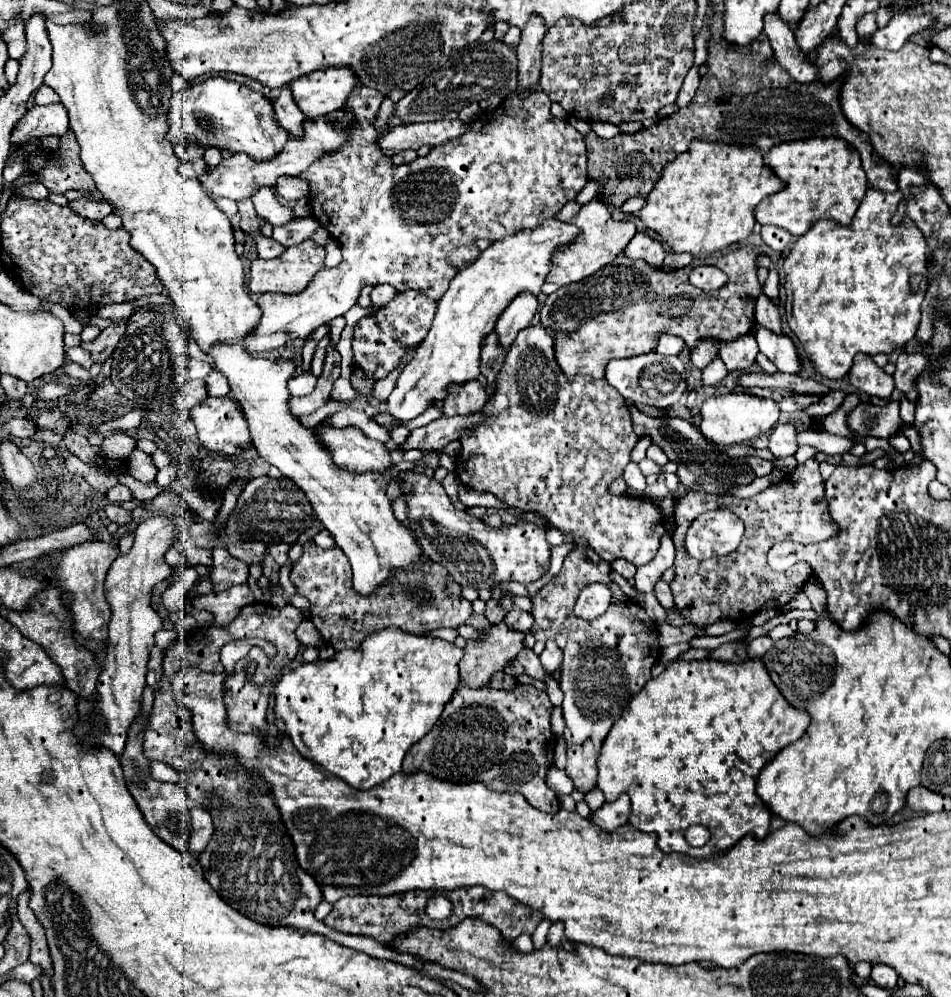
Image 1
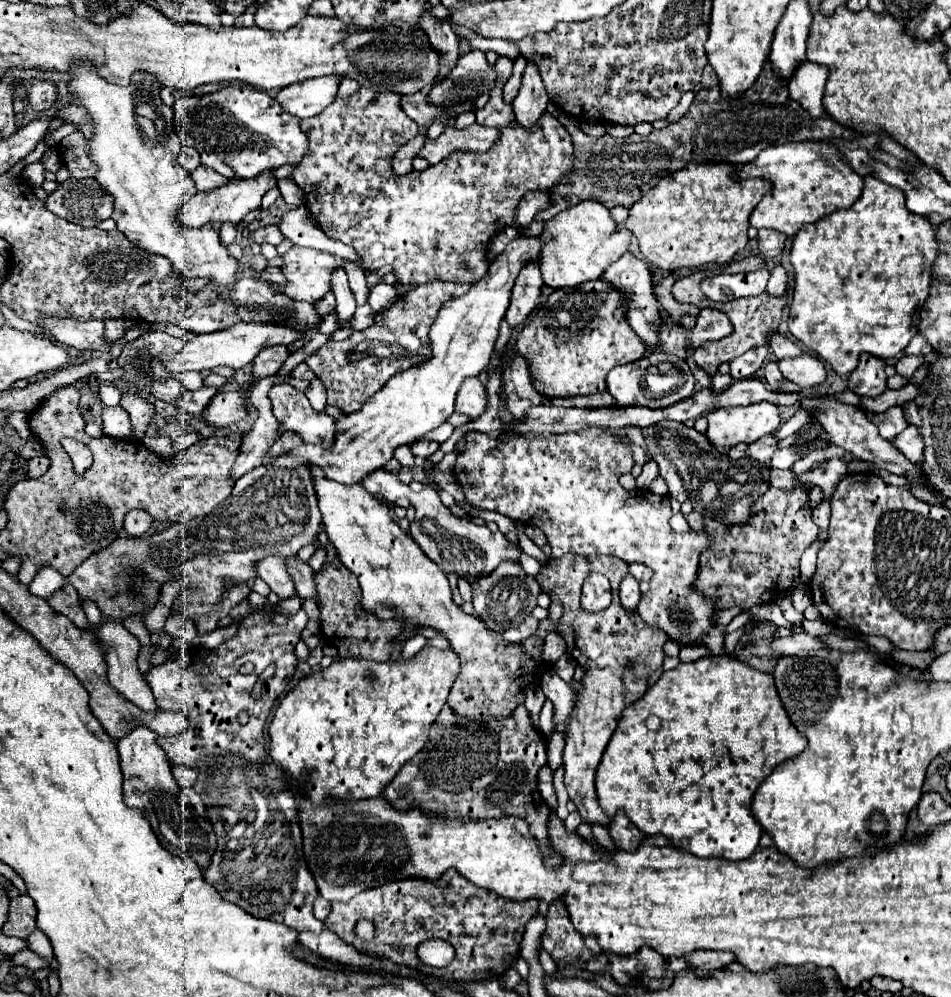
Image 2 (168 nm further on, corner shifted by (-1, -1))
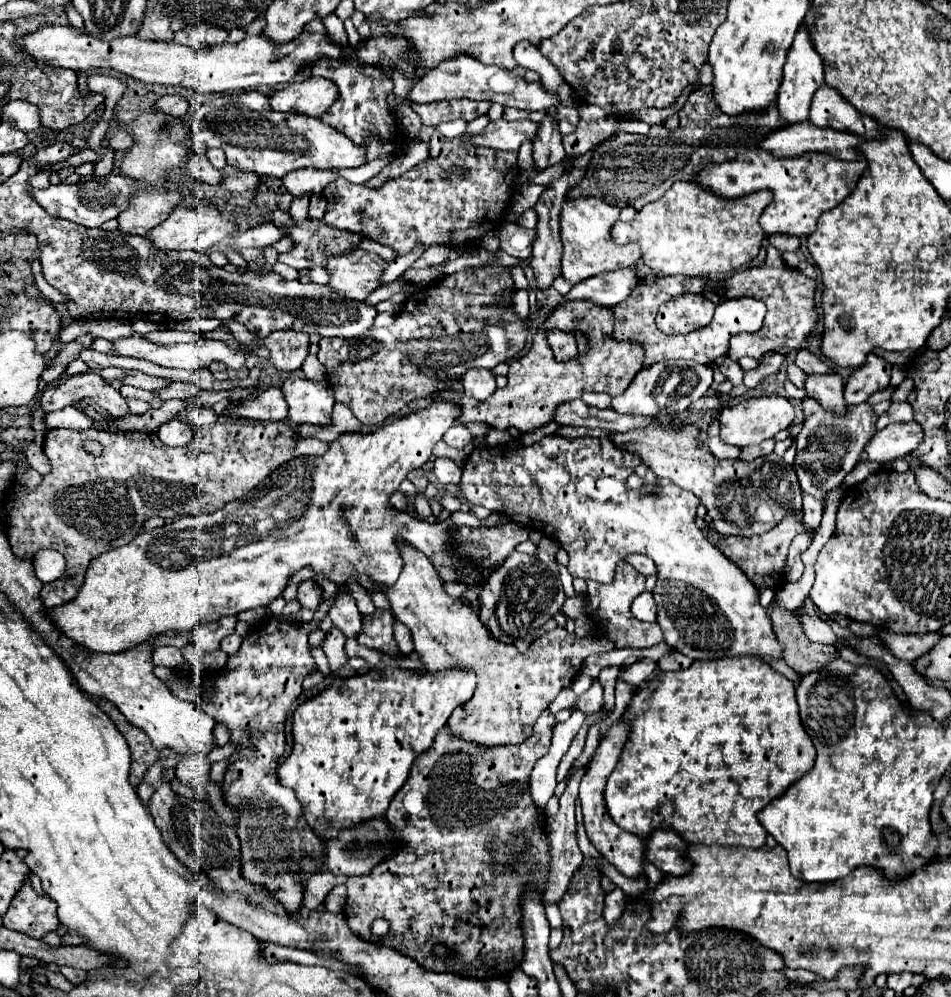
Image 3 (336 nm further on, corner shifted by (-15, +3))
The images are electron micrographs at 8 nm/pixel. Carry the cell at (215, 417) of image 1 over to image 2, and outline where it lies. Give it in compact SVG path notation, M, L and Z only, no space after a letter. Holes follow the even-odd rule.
M199 388L199 390L185 390L183 396L179 398L177 406L183 408L187 414L191 416L201 416L205 412L205 408L209 406L209 400L213 400L213 396L217 394L217 388Z

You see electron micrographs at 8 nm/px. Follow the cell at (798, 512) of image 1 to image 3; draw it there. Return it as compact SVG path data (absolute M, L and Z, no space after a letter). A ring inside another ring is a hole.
M793 512L791 516L785 516L773 530L769 530L763 536L751 536L751 538L727 536L723 542L717 544L717 548L729 560L733 560L759 590L765 590L767 586L775 588L777 584L783 582L783 570L785 570L785 564L787 564L789 544L801 532L805 532L805 528L803 528L803 512Z

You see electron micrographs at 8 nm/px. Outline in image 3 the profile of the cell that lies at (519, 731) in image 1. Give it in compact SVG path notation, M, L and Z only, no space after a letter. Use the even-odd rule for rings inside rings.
M547 710L539 716L537 724L535 724L535 730L533 730L533 736L529 740L525 740L523 744L519 746L501 746L501 748L479 748L479 746L473 746L473 744L459 744L455 740L455 736L451 736L451 732L447 728L443 728L433 746L423 752L415 762L413 762L413 768L411 768L411 774L409 774L409 780L405 782L405 786L395 794L395 798L391 800L389 804L389 810L385 812L385 820L387 824L391 824L391 828L395 828L395 836L399 836L399 840L403 840L403 848L399 848L399 852L393 852L387 860L383 860L381 864L377 864L367 876L361 876L357 878L357 882L347 882L347 904L345 904L345 916L349 920L349 928L361 936L363 940L371 940L375 944L385 944L385 946L391 946L393 950L397 952L403 952L405 956L411 956L411 960L417 960L421 968L427 968L431 972L451 972L451 974L459 974L459 976L465 976L465 978L491 978L491 976L497 976L497 978L505 978L509 972L513 972L515 968L519 968L521 960L523 960L523 934L521 934L521 896L525 892L525 884L535 884L539 886L541 892L545 892L545 876L547 876L547 862L549 862L549 844L547 844L547 836L543 832L543 822L539 820L539 812L535 810L533 806L533 800L529 796L529 776L531 776L531 770L535 766L535 762L547 754L547 748L551 746L551 724L555 724L555 718L553 714ZM407 790L421 790L423 796L425 796L425 806L421 810L419 816L407 816L407 812L403 810L403 796ZM511 836L527 836L527 852L523 852L523 864L519 864L519 876L493 876L491 872L491 852L487 852L487 848L491 848L491 844L505 844L507 840L511 840ZM461 894L477 894L477 902L475 902L475 896L473 896L473 902L467 902L465 904L471 904L471 910L467 910L467 906L463 904L463 896ZM375 918L383 918L389 922L391 930L387 936L373 936L369 932L371 928L371 922ZM437 944L443 944L451 956L447 958L437 958L433 954L433 946Z

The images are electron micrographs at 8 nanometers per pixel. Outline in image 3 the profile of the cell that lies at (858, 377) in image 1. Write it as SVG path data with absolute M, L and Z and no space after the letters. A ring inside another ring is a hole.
M875 354L867 356L867 364L863 364L863 368L855 368L849 374L849 380L845 384L847 404L861 404L873 392L885 390L889 386L889 378L891 378L891 364Z

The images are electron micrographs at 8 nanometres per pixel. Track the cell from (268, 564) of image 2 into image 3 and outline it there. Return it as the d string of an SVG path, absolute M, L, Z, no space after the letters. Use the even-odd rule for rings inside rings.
M305 580L299 584L297 600L303 608L309 608L315 612L323 602L323 588L317 584L317 580Z

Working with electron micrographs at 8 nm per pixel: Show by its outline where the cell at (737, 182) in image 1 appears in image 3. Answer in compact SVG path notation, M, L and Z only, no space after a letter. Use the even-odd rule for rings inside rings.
M675 182L663 198L643 206L631 222L619 220L611 228L611 238L615 244L637 242L643 262L657 274L721 276L749 264L759 254L765 238L759 216L769 202L771 192L767 190L725 200L703 190L697 182Z

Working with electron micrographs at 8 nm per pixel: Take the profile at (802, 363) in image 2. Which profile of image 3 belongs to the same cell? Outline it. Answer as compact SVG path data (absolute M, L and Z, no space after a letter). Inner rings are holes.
M835 372L825 376L807 376L805 392L835 416L847 412L847 402L843 400L843 380Z

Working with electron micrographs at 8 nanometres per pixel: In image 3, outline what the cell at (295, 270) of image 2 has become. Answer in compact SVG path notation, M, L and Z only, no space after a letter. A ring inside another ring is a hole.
M355 250L347 256L327 260L327 272L331 276L329 288L341 292L351 300L367 300L367 296L381 286L383 270L387 262L375 252Z

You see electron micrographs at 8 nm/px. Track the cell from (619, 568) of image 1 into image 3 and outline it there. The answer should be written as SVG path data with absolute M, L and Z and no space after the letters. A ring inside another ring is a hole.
M651 592L639 594L635 598L631 610L633 610L637 620L643 620L643 622L655 622L657 620L657 610L655 610L655 602L653 602L653 594Z

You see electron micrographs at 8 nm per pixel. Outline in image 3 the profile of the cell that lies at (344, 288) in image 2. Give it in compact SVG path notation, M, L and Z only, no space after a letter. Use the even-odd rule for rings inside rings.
M415 246L411 252L407 252L407 254L403 254L403 256L397 256L393 262L389 262L387 272L385 272L385 276L383 276L383 284L397 280L405 270L409 270L411 264L413 264L417 258L421 258L423 250L425 250L423 246Z

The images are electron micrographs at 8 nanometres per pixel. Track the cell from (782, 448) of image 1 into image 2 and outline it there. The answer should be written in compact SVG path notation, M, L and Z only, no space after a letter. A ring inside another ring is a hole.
M763 436L761 440L749 444L749 450L747 450L747 456L763 462L763 464L769 464L771 462L771 456L775 454L777 450L777 440L773 436Z

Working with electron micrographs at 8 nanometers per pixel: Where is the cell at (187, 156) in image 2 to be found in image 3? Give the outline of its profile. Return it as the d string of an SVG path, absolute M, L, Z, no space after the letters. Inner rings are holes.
M193 154L189 160L187 160L187 174L191 178L195 178L197 182L205 182L205 184L211 184L211 186L219 186L219 180L223 180L223 172L215 170L207 156L205 154Z

